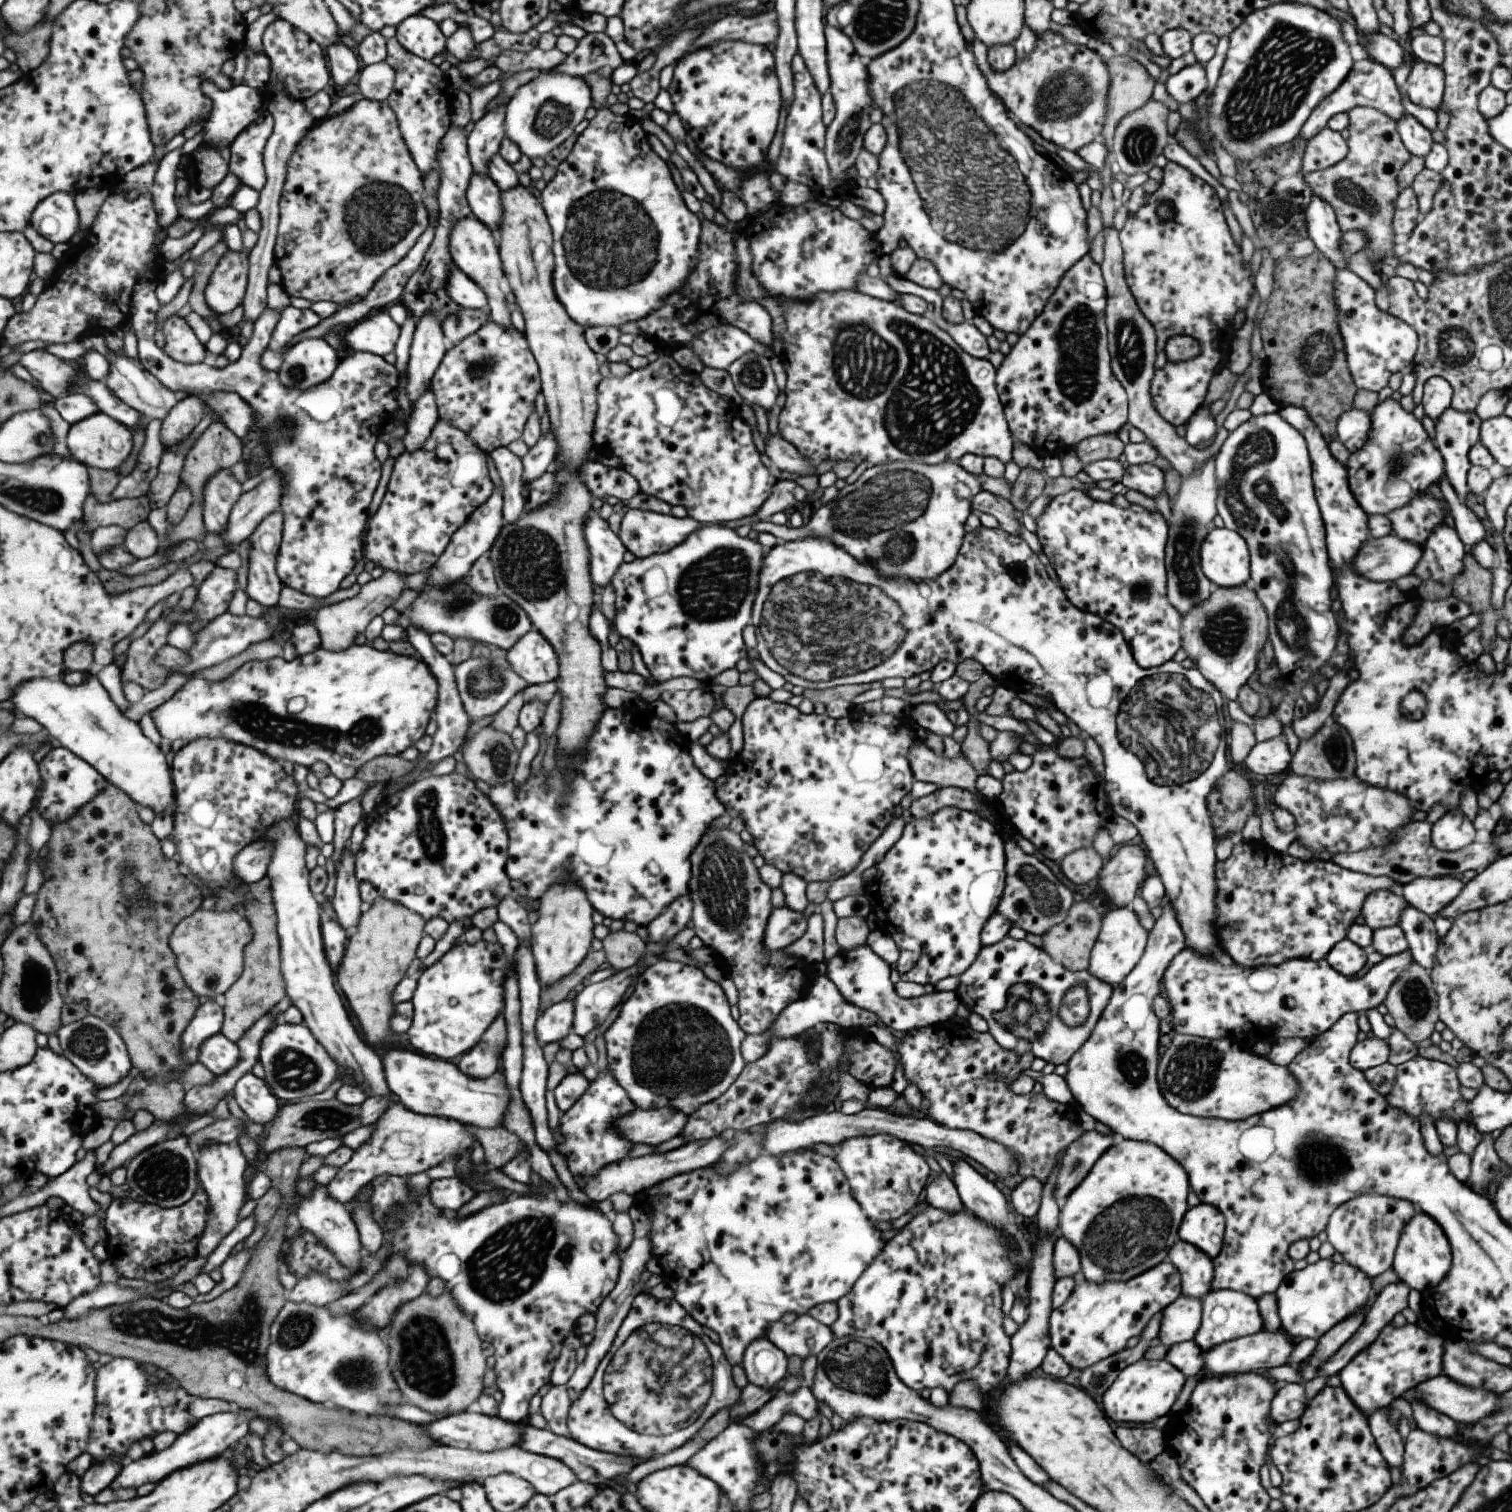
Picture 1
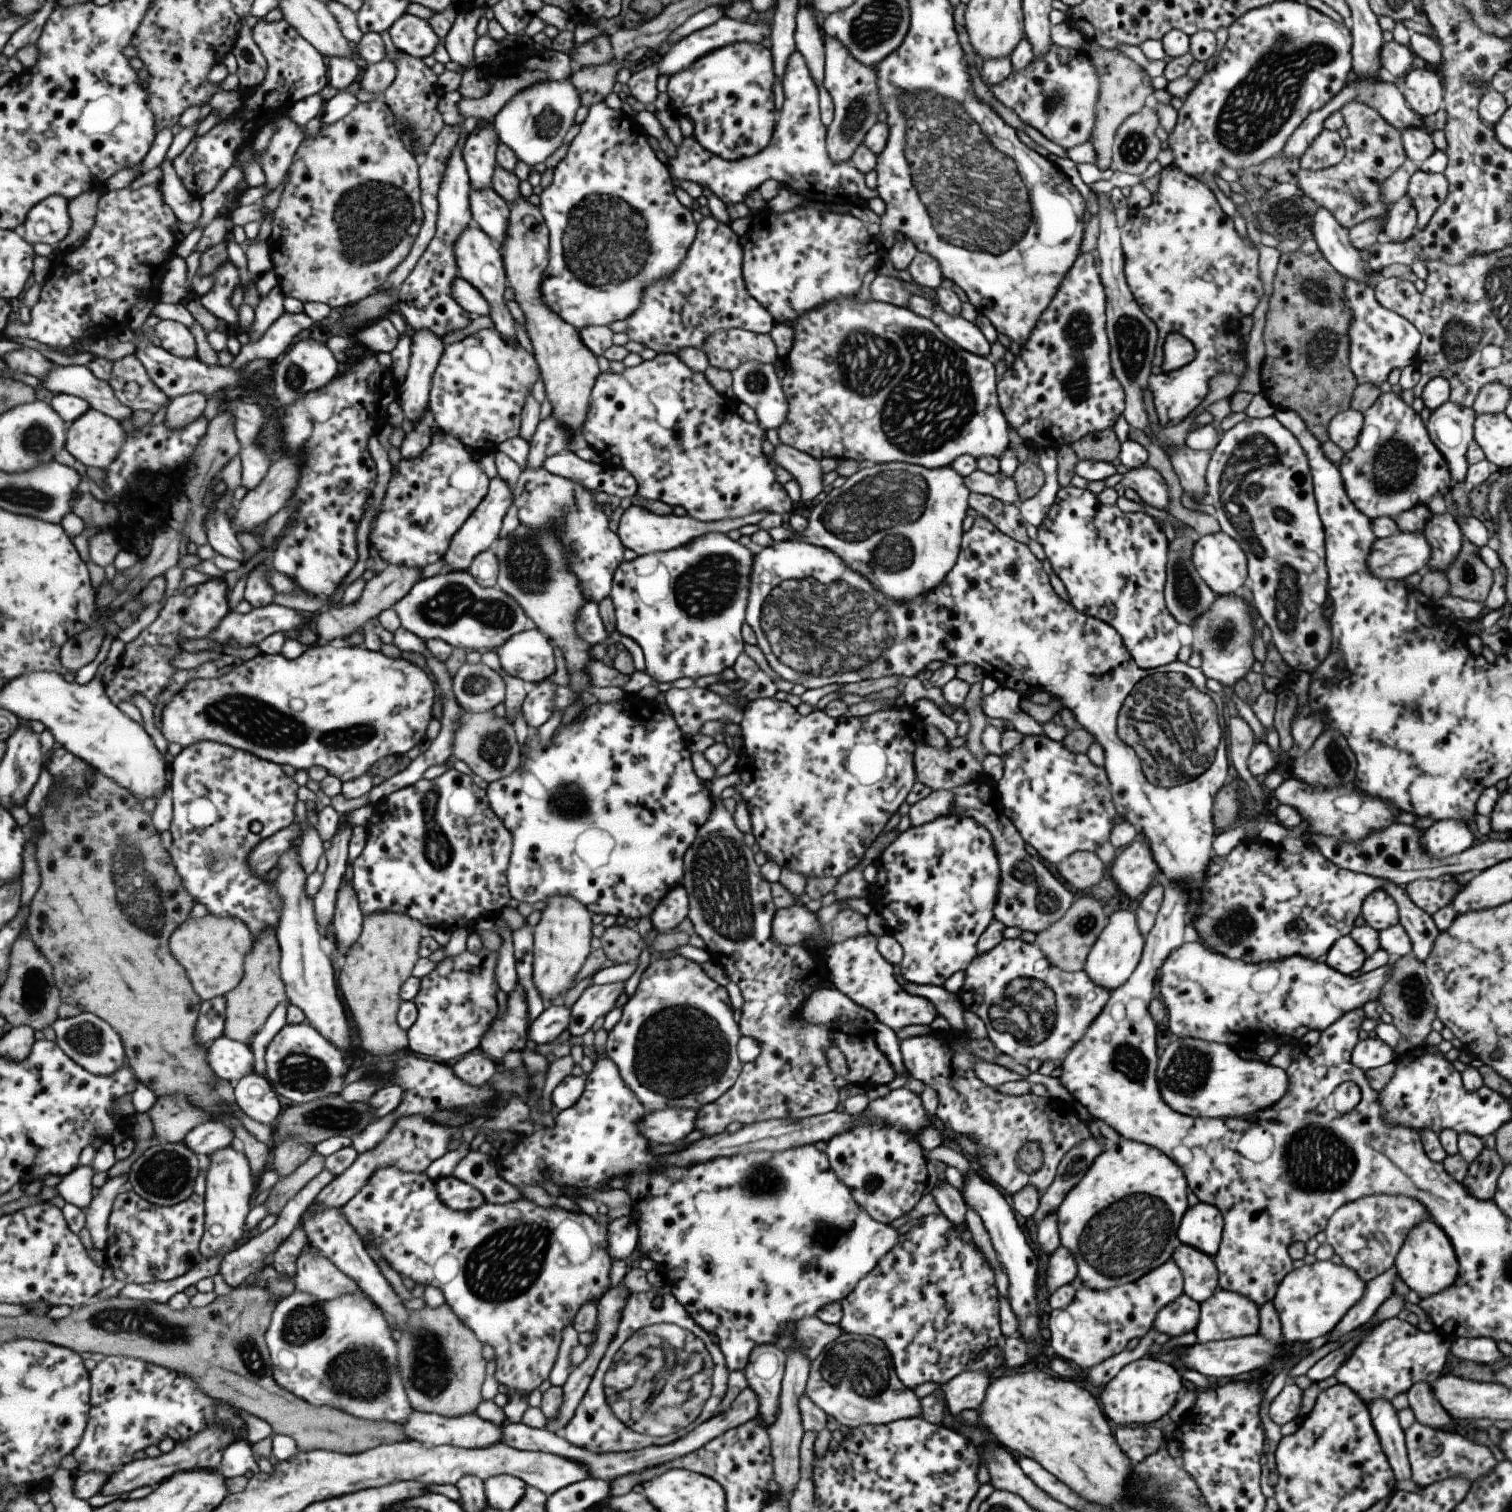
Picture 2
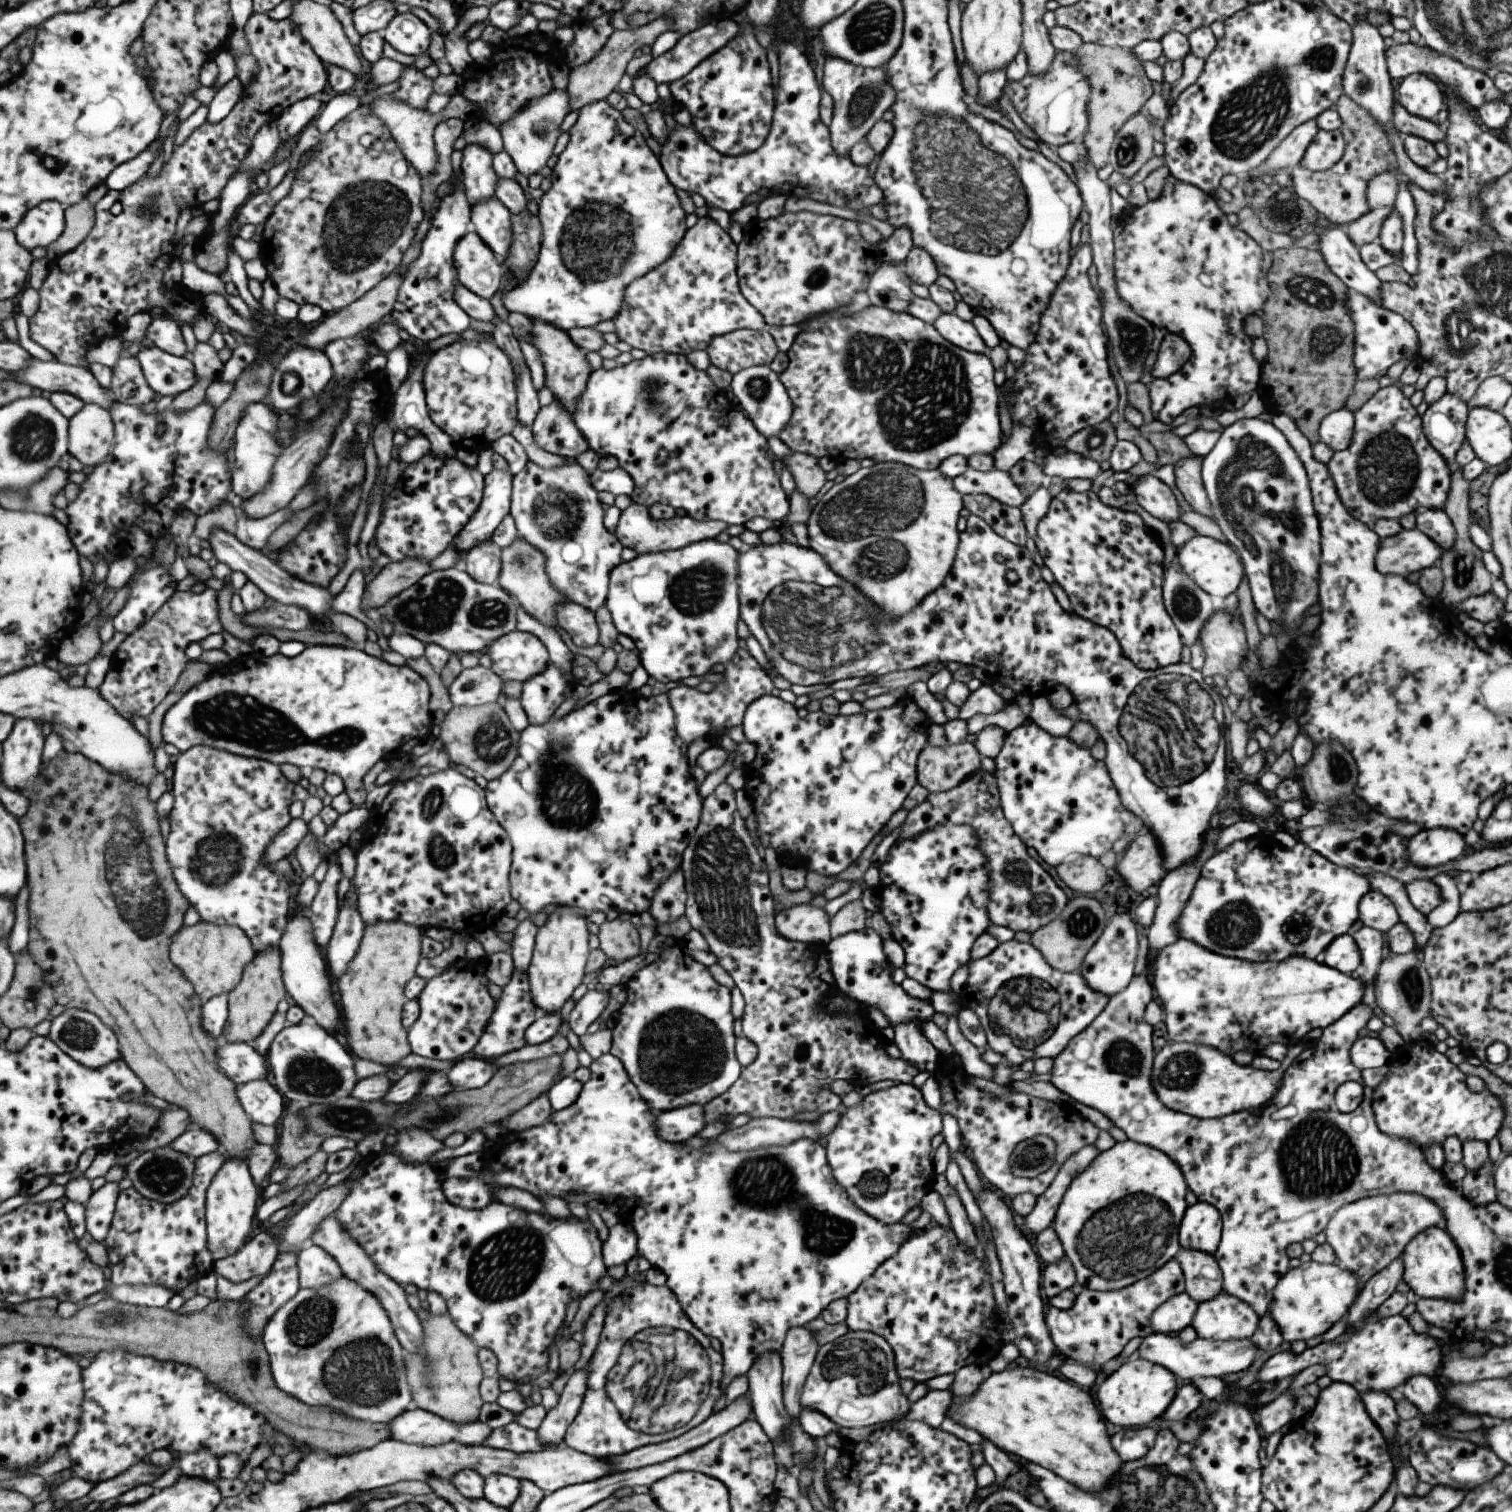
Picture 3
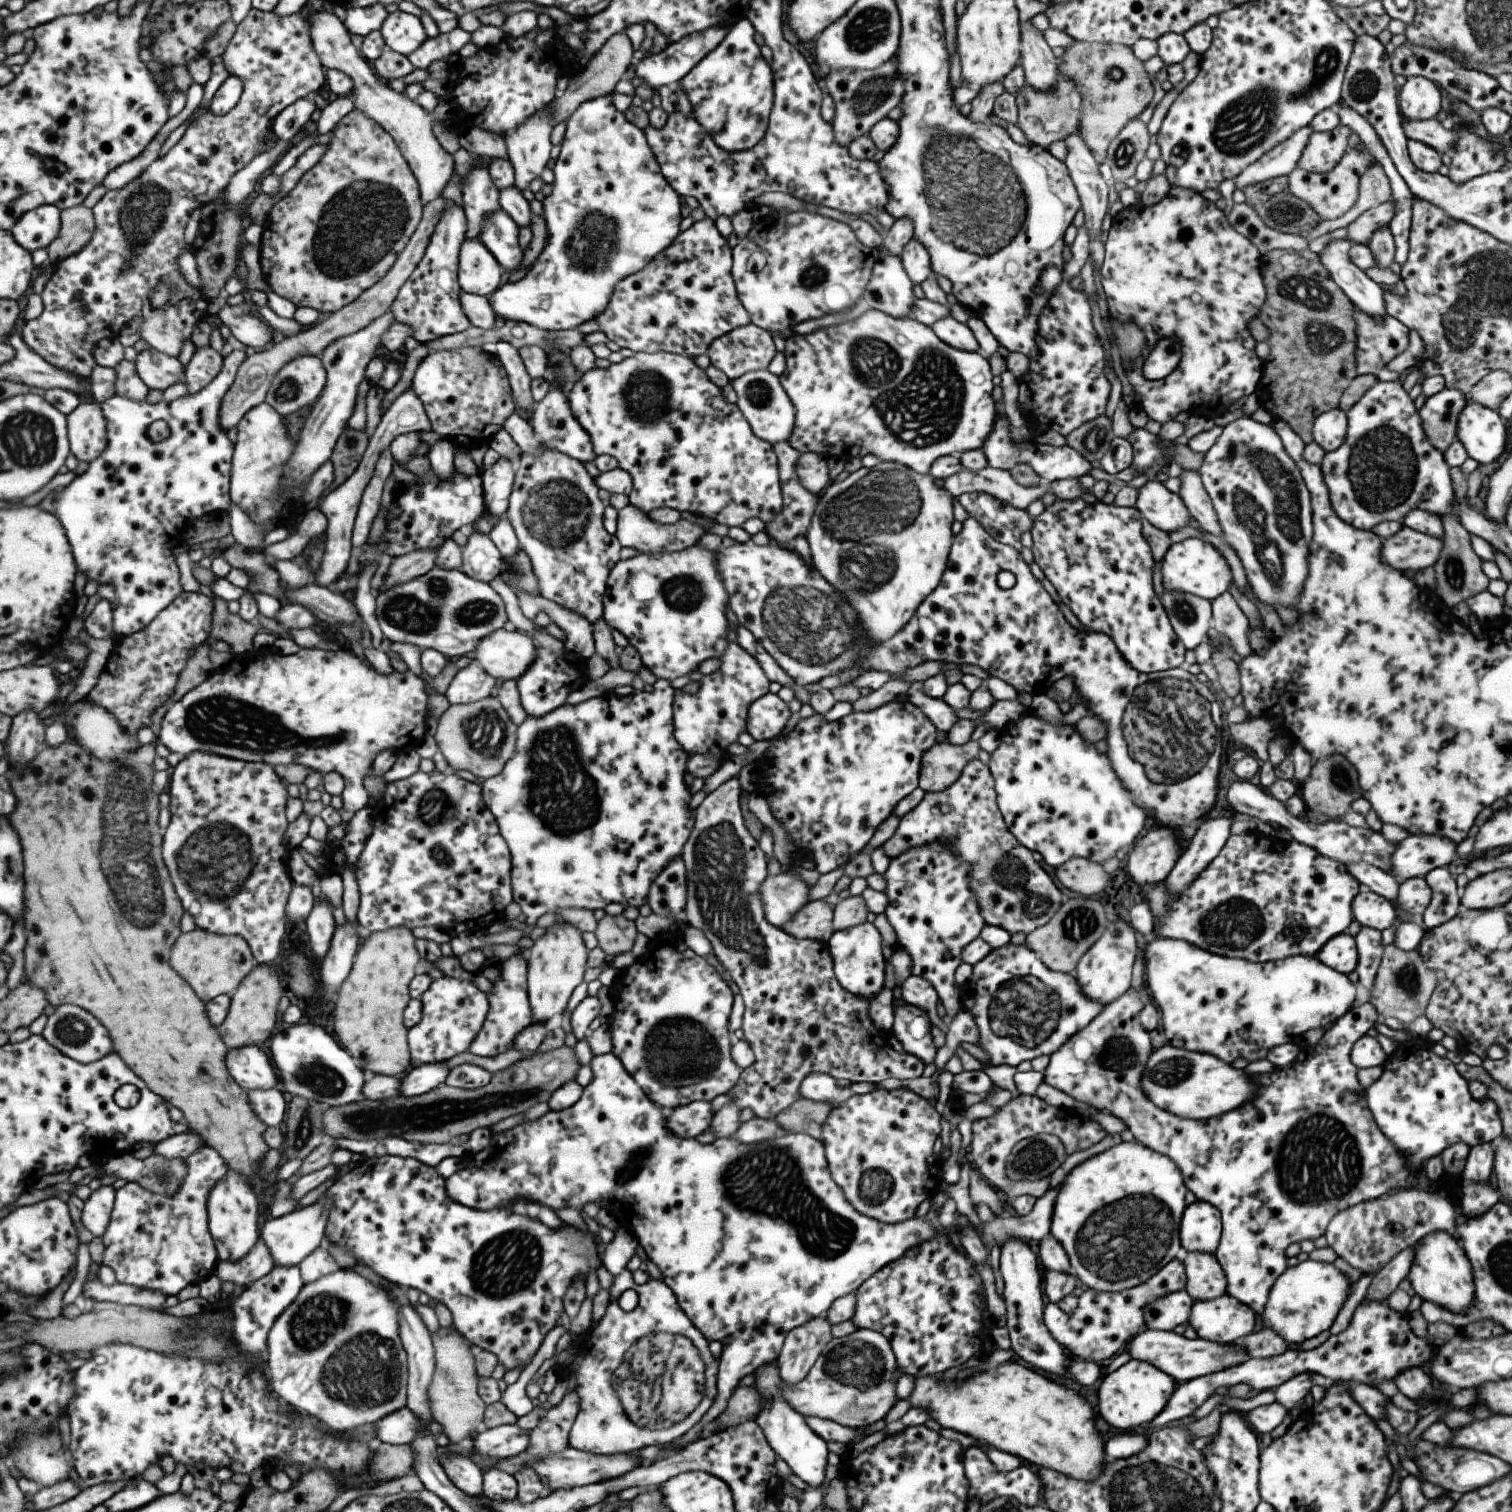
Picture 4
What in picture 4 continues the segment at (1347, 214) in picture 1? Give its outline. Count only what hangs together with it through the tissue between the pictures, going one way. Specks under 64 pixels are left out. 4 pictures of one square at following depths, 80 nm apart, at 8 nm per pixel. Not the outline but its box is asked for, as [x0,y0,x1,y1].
[1287,142,1378,221]

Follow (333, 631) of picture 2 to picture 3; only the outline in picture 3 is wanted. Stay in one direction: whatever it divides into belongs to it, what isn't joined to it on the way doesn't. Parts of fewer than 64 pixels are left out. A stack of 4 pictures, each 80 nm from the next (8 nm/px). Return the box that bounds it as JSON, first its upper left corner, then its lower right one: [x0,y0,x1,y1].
[362,559,429,612]

